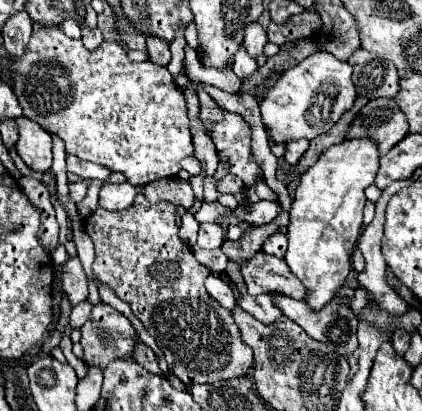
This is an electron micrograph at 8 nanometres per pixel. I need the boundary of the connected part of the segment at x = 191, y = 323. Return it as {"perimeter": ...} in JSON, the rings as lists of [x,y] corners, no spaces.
{"perimeter":[[[141,202],[143,204],[133,204],[119,212],[97,208],[85,220],[85,232],[95,244],[95,278],[101,284],[109,286],[123,302],[131,306],[133,314],[143,322],[145,330],[165,352],[165,360],[173,374],[185,384],[213,384],[217,380],[247,376],[253,368],[253,350],[241,340],[239,328],[233,322],[231,312],[223,310],[207,294],[203,282],[211,272],[195,260],[191,248],[181,240],[179,226],[175,222],[175,206],[171,206],[171,202]]]}

